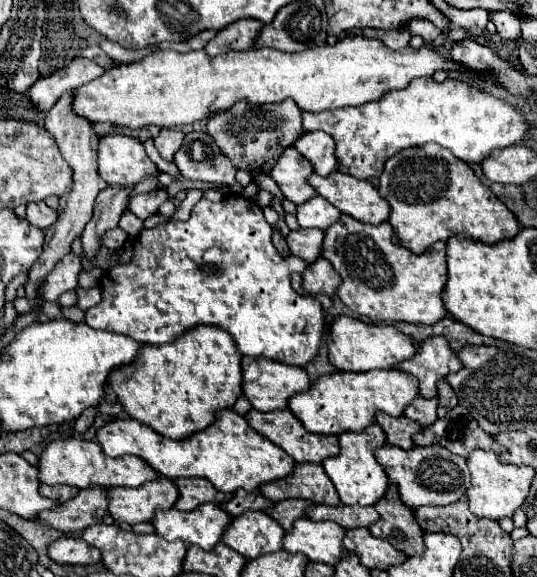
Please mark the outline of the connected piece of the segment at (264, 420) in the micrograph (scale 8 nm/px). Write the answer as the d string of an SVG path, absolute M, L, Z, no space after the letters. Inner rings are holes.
M252 409L244 417L250 423L250 427L254 427L260 435L268 437L272 443L282 447L296 463L322 463L324 459L338 455L338 449L340 449L338 437L334 437L334 435L314 435L314 433L306 431L304 425L288 409L284 409L284 411L268 411L268 413L260 413L260 411Z

